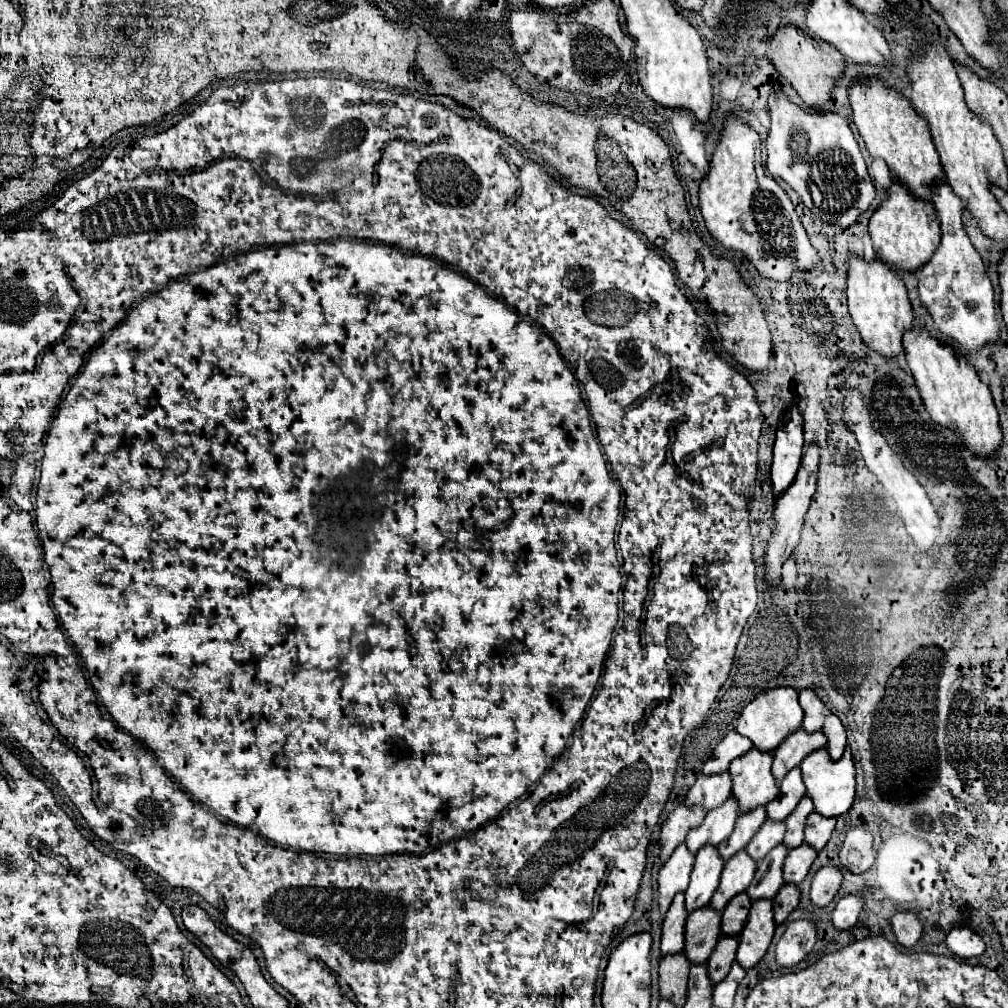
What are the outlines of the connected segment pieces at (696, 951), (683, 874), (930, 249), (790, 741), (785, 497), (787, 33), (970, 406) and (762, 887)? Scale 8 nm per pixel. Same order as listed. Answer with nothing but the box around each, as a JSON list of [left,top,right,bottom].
[[684,907,720,965],[658,843,694,919],[870,183,940,271],[772,729,826,781],[764,443,820,587],[768,27,846,109],[904,329,1002,459],[746,845,788,901]]

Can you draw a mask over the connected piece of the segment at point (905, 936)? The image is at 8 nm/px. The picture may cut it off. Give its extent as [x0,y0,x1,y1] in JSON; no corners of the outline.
[892,913,922,947]

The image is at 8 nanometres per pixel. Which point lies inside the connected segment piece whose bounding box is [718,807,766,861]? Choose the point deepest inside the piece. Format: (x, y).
(747, 825)

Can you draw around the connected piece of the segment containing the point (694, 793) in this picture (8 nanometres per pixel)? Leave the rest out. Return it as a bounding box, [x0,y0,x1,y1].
[684,773,730,811]

